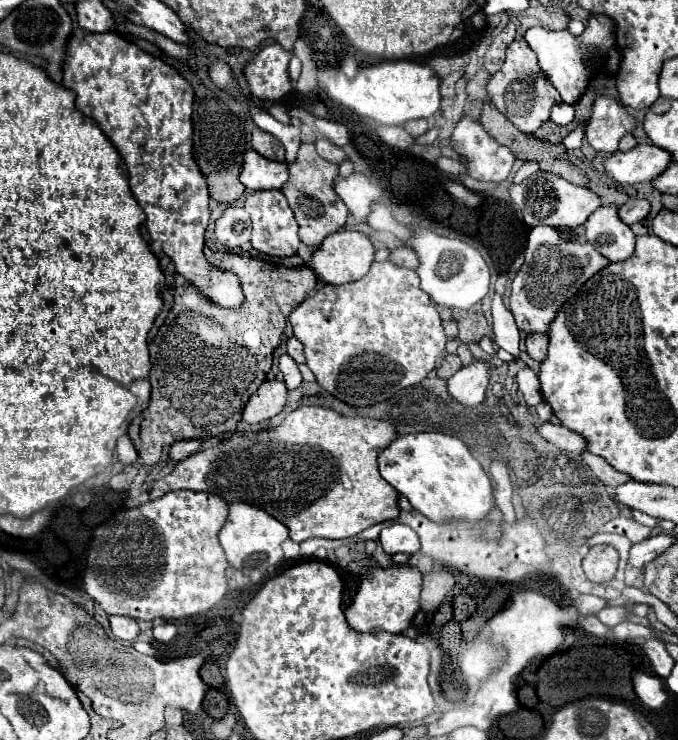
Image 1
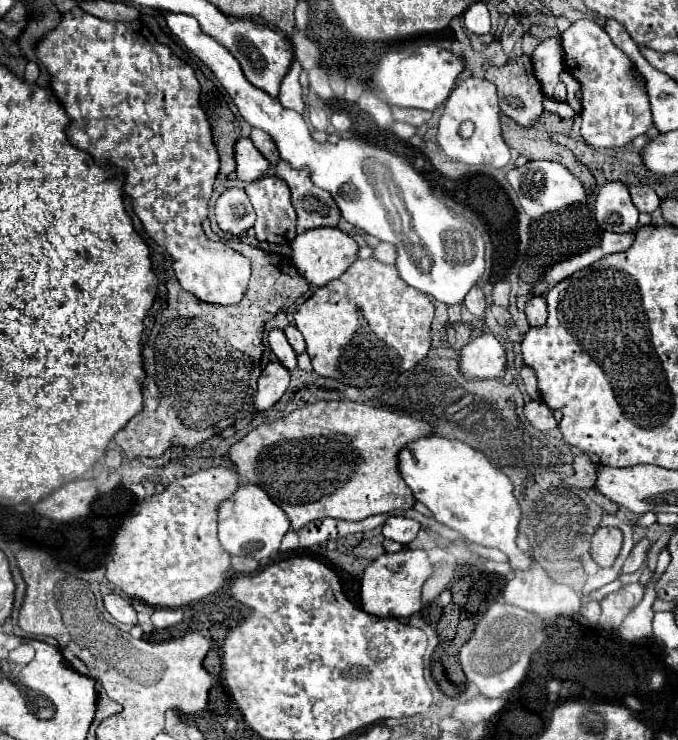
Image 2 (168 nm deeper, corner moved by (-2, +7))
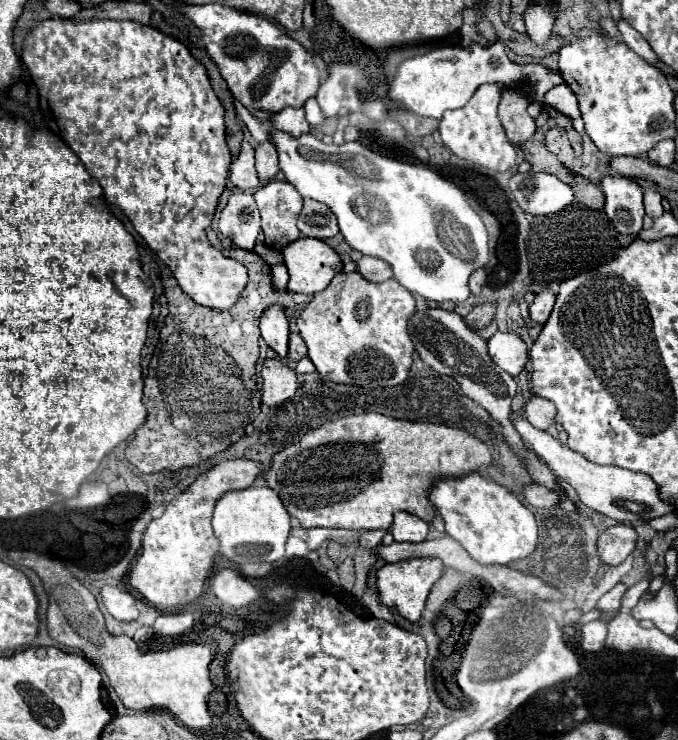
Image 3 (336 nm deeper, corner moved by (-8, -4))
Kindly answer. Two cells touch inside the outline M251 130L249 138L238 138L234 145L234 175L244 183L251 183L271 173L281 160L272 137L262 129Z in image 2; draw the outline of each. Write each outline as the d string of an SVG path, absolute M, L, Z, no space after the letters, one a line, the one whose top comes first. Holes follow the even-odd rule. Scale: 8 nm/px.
M253 128L251 130L252 133L249 138L252 140L252 144L254 144L256 149L262 153L263 157L271 163L271 166L275 167L281 159L272 137L265 131L262 131L262 129Z
M238 138L234 145L235 172L238 180L251 183L271 173L273 167L252 144L250 138Z

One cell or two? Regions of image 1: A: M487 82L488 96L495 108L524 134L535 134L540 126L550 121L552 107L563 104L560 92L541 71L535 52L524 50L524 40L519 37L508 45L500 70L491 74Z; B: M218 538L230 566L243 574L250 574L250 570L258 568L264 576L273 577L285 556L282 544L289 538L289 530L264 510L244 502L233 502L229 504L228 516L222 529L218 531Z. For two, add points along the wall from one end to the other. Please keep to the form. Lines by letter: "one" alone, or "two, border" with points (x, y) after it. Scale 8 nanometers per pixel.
A: one
B: one

